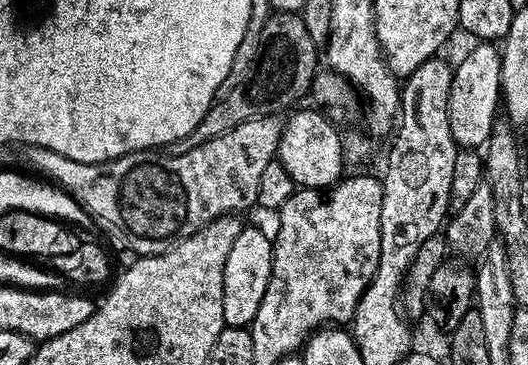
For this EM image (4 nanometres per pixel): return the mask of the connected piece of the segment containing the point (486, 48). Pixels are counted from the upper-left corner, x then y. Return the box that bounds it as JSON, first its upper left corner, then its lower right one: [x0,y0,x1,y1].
[448,41,502,149]

